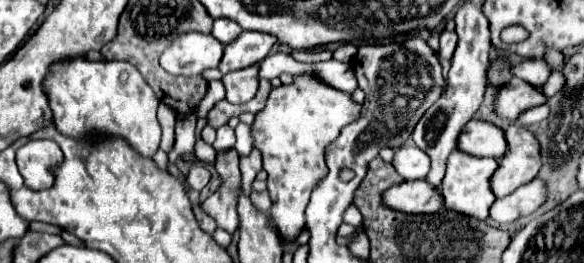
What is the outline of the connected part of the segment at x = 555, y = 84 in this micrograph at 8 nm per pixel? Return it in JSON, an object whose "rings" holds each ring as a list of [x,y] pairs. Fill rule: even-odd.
{"rings":[[[554,72],[554,74],[548,78],[548,82],[542,86],[542,94],[544,94],[546,98],[550,98],[550,96],[554,96],[564,84],[566,84],[566,82],[564,82],[562,72]]]}

